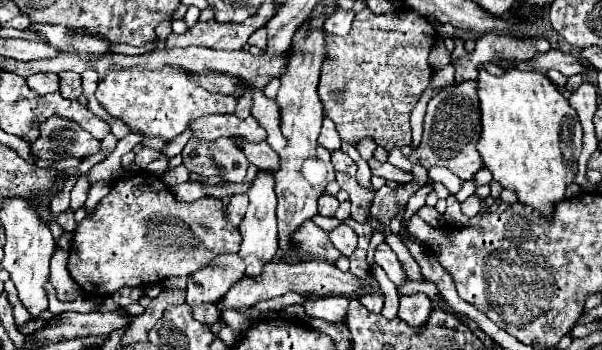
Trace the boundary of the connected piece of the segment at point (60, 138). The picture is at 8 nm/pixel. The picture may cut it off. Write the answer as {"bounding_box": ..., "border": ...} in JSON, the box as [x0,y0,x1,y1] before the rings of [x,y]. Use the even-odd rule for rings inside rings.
{"bounding_box":[30,115,102,161],"border":[[[52,115],[46,121],[40,123],[40,135],[30,145],[30,155],[36,161],[62,161],[66,157],[90,157],[98,153],[102,147],[102,141],[92,139],[88,131],[82,131],[74,121]],[[70,133],[74,133],[70,139]]]}

